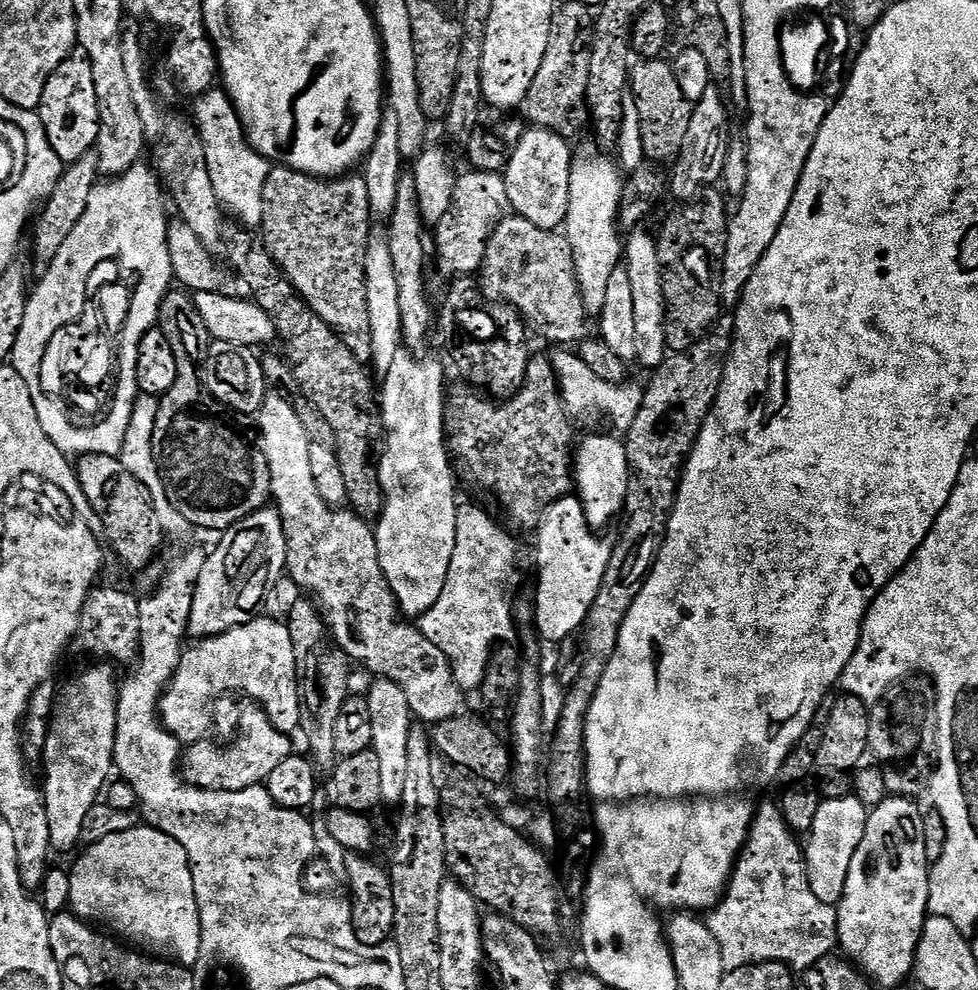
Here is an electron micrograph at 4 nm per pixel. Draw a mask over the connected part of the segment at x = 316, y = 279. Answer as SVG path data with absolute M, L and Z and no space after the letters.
M276 166L271 169L266 180L262 200L262 243L276 265L284 271L284 277L291 282L296 295L323 324L335 332L340 341L352 351L356 360L371 361L370 314L364 289L364 259L368 238L374 231L374 217L363 175L345 174L335 178L321 178L310 176L307 172L295 172L293 168Z

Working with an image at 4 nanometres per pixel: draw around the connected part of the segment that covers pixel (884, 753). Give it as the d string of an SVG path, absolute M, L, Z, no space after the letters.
M923 674L906 676L895 681L889 687L886 695L871 705L868 721L870 734L868 735L868 751L880 764L882 774L886 778L886 790L892 796L905 798L919 797L919 792L925 791L930 777L934 771L934 757L936 754L936 694L931 680Z

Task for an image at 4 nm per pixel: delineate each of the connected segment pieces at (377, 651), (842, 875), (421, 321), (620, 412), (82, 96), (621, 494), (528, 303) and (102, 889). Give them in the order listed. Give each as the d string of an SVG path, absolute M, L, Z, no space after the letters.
M276 392L267 393L257 413L256 424L262 435L260 443L270 467L271 499L279 511L286 534L287 579L292 579L304 591L301 593L310 597L333 640L348 655L349 661L357 665L360 663L366 671L373 672L373 677L392 680L405 691L409 708L417 721L435 726L444 720L465 715L466 693L458 686L452 673L452 663L448 661L446 654L442 654L442 650L438 650L434 642L427 640L420 633L419 627L412 625L411 628L408 624L399 624L396 621L397 602L379 564L378 542L373 525L351 510L341 510L328 504L322 494L318 494L314 470L311 470L311 441L304 433L297 409L283 395Z
M854 794L833 800L821 799L818 814L814 814L812 831L806 836L808 878L820 903L839 905L846 886L846 874L854 858L854 850L858 850L862 842L868 814L869 809Z
M401 175L398 182L398 202L394 202L394 210L387 224L390 256L394 258L394 274L398 278L398 314L402 316L403 343L420 344L428 336L428 323L431 320L433 323L434 312L428 309L428 288L424 285L423 240L426 225L420 217L415 175Z
M556 350L551 353L552 368L556 371L556 385L560 387L560 397L564 399L564 406L573 417L584 416L587 412L597 412L600 416L605 416L614 427L617 433L626 434L632 426L634 420L638 418L638 412L643 404L644 391L632 382L612 385L604 382L586 366L579 354L572 350Z
M73 51L68 59L54 70L46 82L46 90L42 90L42 102L38 109L45 127L45 136L49 139L59 160L70 165L82 154L93 151L100 133L100 111L98 98L94 94L94 74L90 70L90 62L82 51Z
M588 436L584 441L581 442L581 444L579 441L578 447L574 452L574 492L582 502L584 513L586 514L586 522L588 524L591 524L592 527L597 530L604 530L604 527L606 527L607 524L610 523L616 515L618 515L617 517L619 517L621 513L625 511L624 503L626 502L626 498L628 497L628 455L626 454L626 450L624 449L624 440L620 438L616 439L618 440L614 440L610 436Z
M515 214L505 215L488 239L484 261L478 273L478 288L485 301L509 304L520 313L521 319L533 333L536 331L550 343L556 344L552 346L576 346L589 339L590 317L582 302L574 270L574 254L570 250L567 235L559 231L539 228L534 226L534 222L526 222L526 218Z
M137 826L110 834L83 850L85 852L77 858L72 877L68 880L68 900L72 903L71 911L75 915L85 922L103 926L121 941L153 957L181 966L201 963L200 911L194 894L192 867L186 858L186 850L182 850L182 846L178 846L170 834L151 826Z

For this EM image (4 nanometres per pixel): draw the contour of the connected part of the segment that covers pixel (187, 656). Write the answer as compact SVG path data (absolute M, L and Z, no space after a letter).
M253 618L242 627L232 628L220 636L205 637L198 645L189 645L182 653L179 666L172 681L164 691L159 702L161 725L175 735L181 745L188 746L188 668L200 668L200 652L210 652L210 668L228 668L228 680L234 680L236 686L242 676L252 678L253 685L260 690L265 714L278 731L292 734L300 727L300 691L296 685L296 667L294 666L294 642L290 642L290 630L287 623L276 620Z

